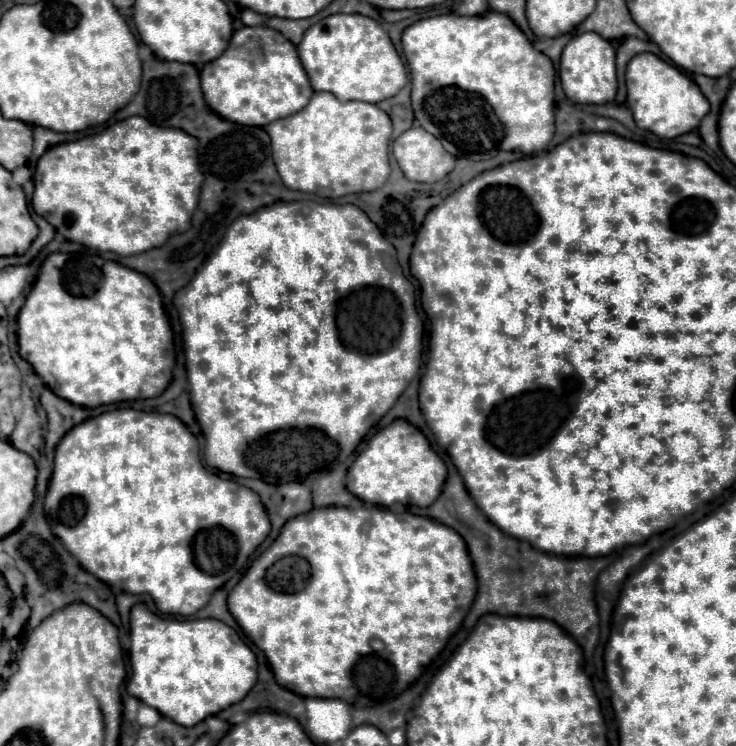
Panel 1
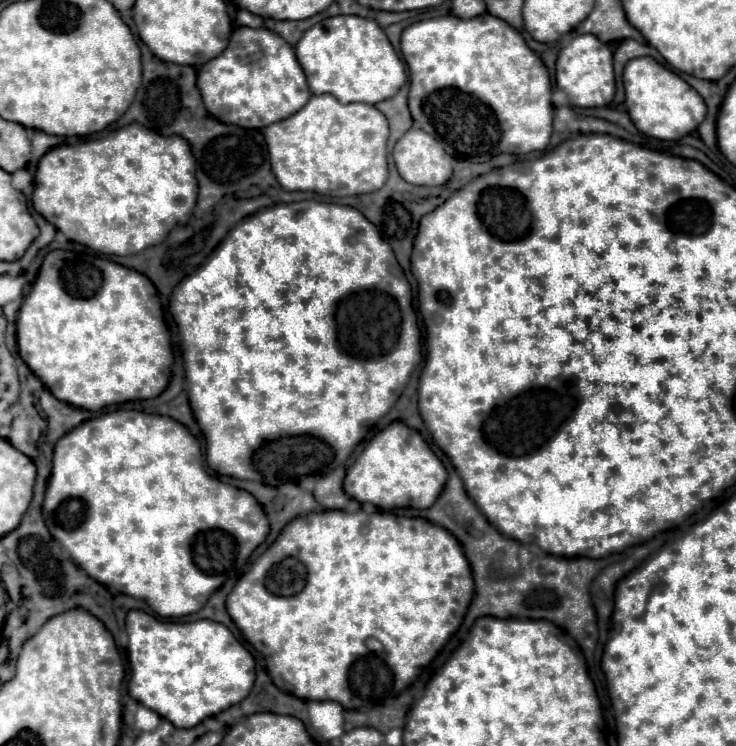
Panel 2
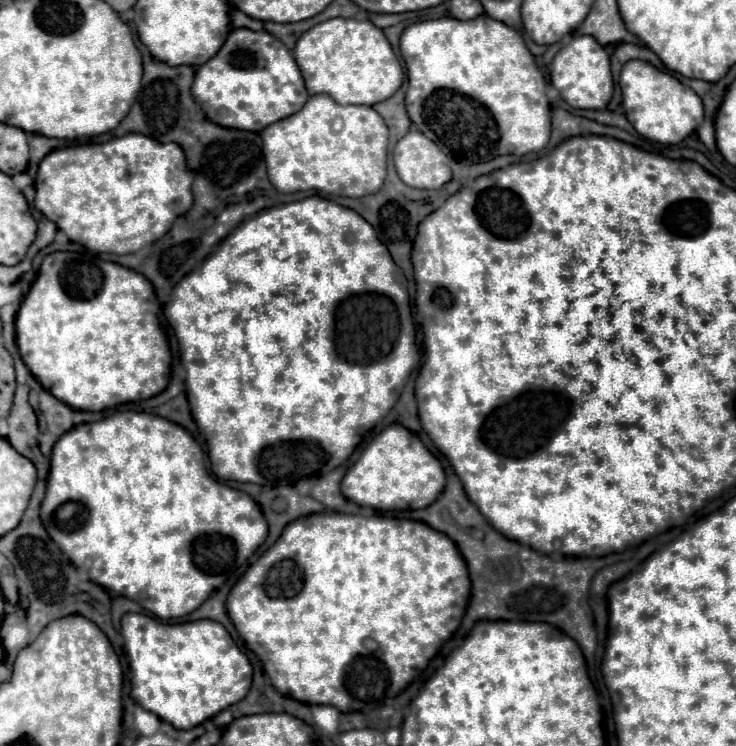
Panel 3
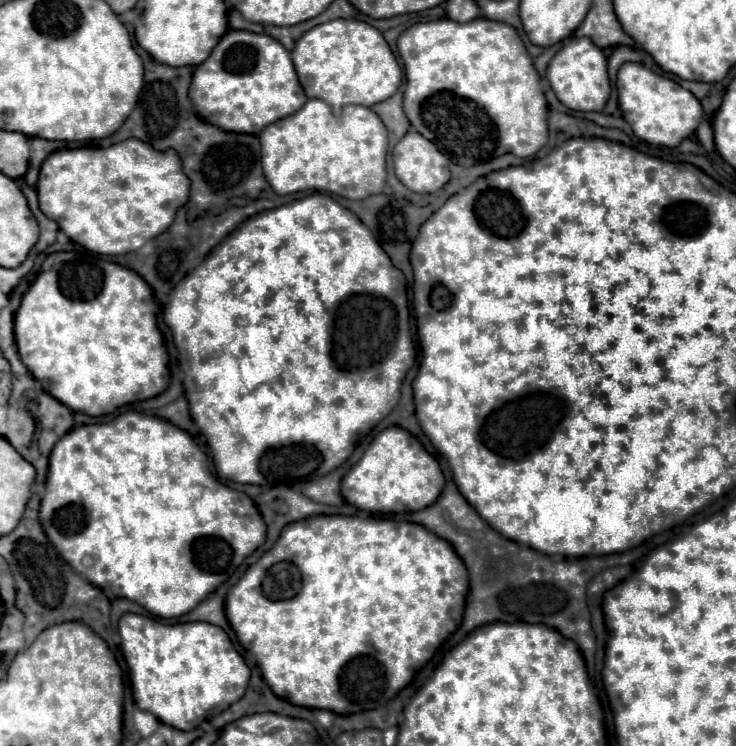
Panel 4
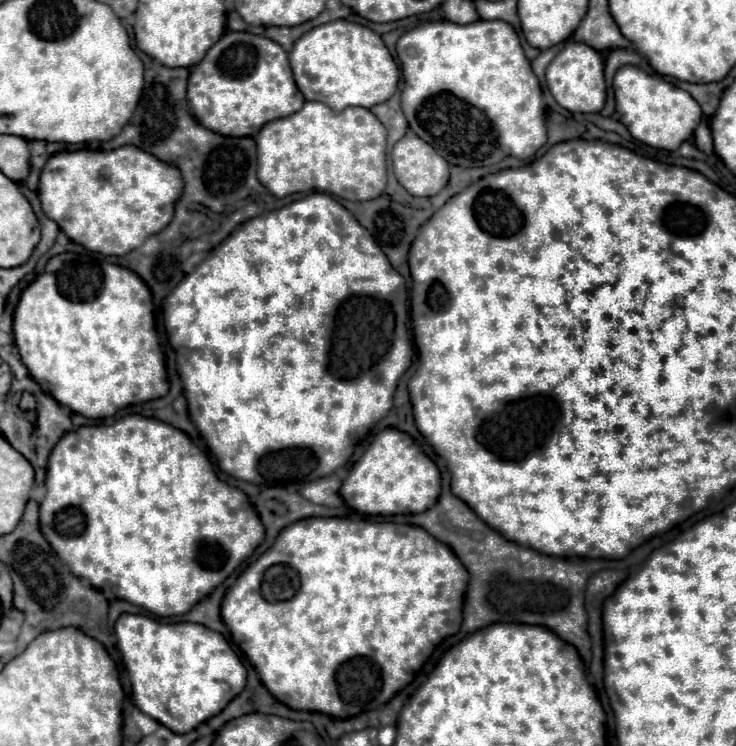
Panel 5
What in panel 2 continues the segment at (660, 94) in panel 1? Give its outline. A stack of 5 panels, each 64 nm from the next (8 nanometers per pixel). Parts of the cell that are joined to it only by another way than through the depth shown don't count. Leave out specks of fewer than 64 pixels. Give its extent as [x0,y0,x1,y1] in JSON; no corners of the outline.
[624,56,706,140]

